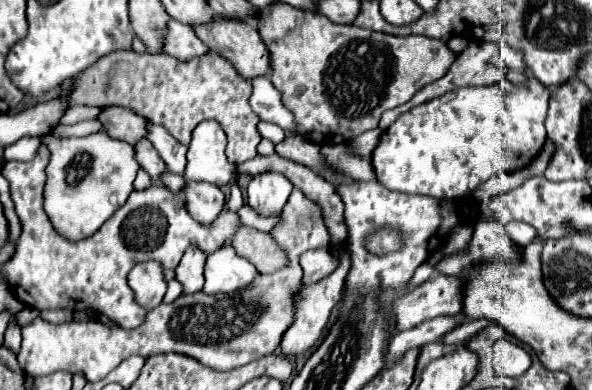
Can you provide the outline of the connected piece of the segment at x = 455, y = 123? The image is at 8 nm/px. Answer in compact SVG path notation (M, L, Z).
M526 78L524 84L500 80L492 86L462 88L432 102L420 104L402 114L380 136L380 144L372 152L372 166L380 184L388 190L406 194L426 194L434 198L462 198L474 192L480 184L498 172L514 172L526 168L546 142L546 112L550 90L536 78Z

